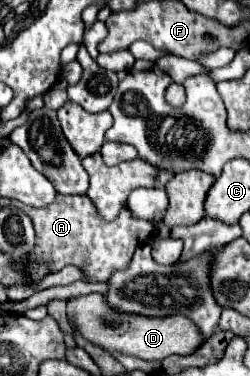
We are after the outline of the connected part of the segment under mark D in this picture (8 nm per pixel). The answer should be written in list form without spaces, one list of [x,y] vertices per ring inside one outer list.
[[[100,292],[76,296],[68,302],[68,318],[80,330],[80,334],[92,342],[94,346],[106,352],[118,352],[126,356],[136,356],[142,360],[164,360],[172,354],[190,354],[196,350],[204,338],[200,336],[198,328],[186,316],[168,316],[168,318],[150,318],[150,316],[136,316],[136,314],[118,314],[118,310],[110,310],[106,306],[106,298]]]

